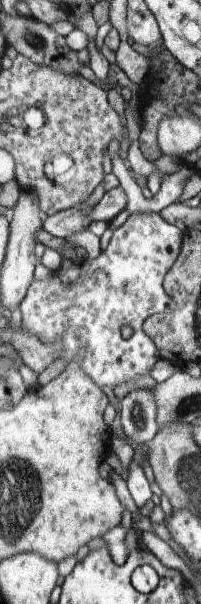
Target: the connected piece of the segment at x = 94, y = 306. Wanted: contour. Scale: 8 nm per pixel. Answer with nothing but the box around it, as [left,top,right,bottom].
[20,213,184,389]

